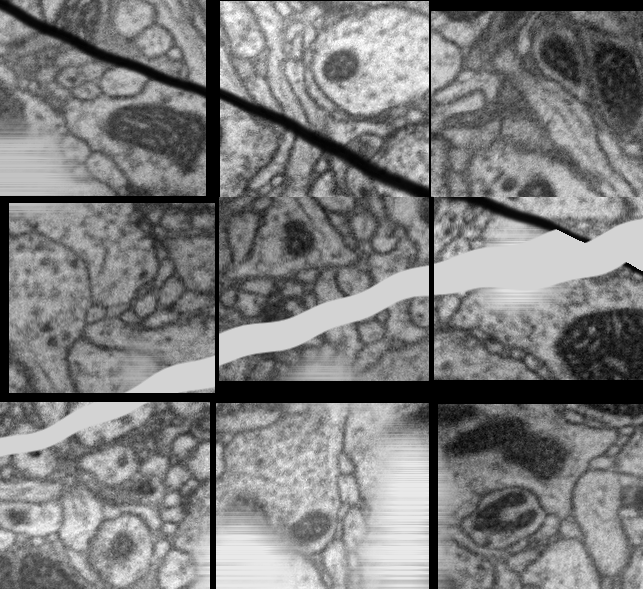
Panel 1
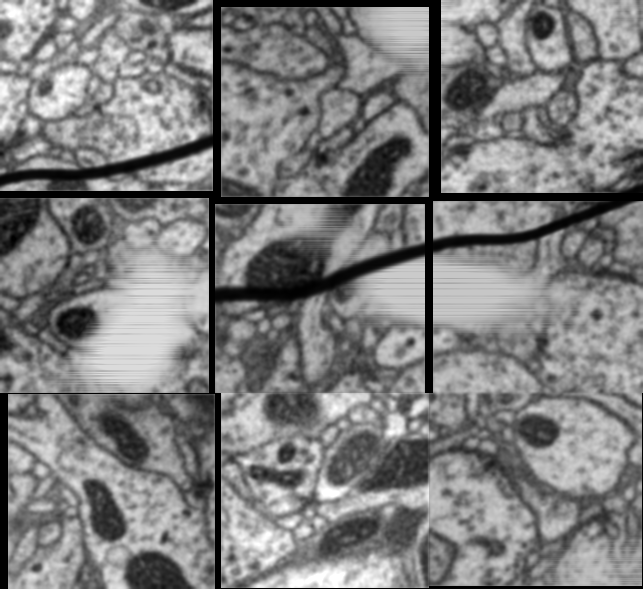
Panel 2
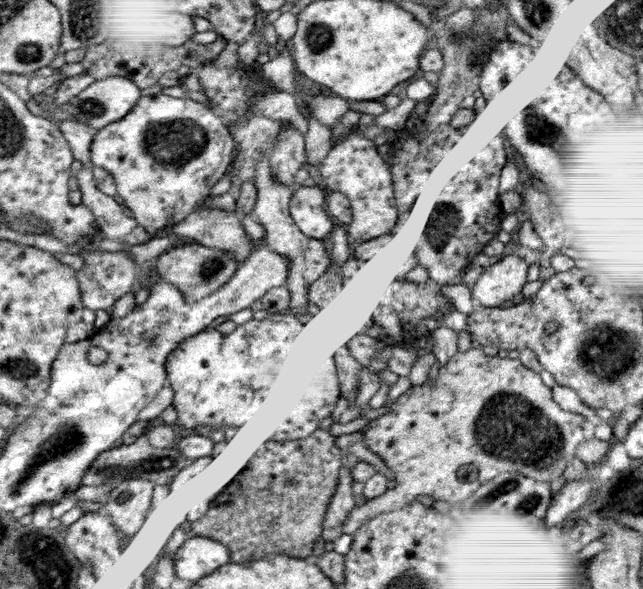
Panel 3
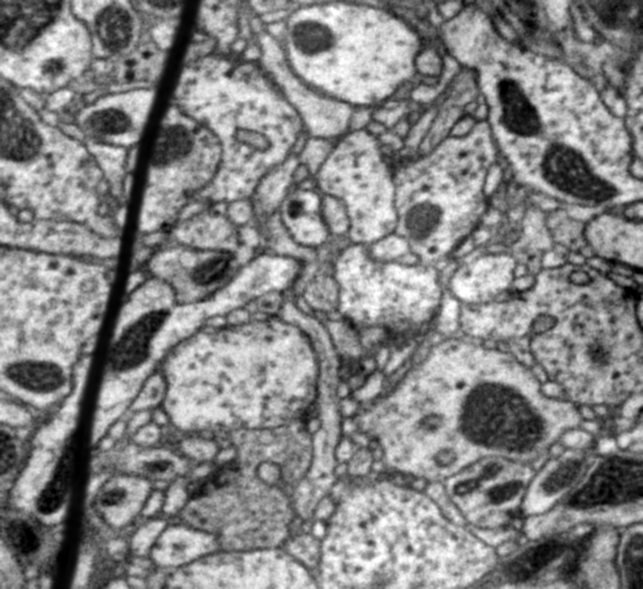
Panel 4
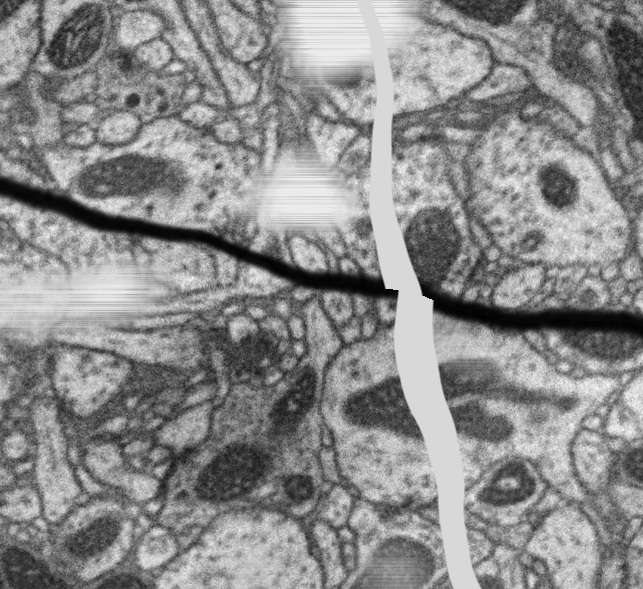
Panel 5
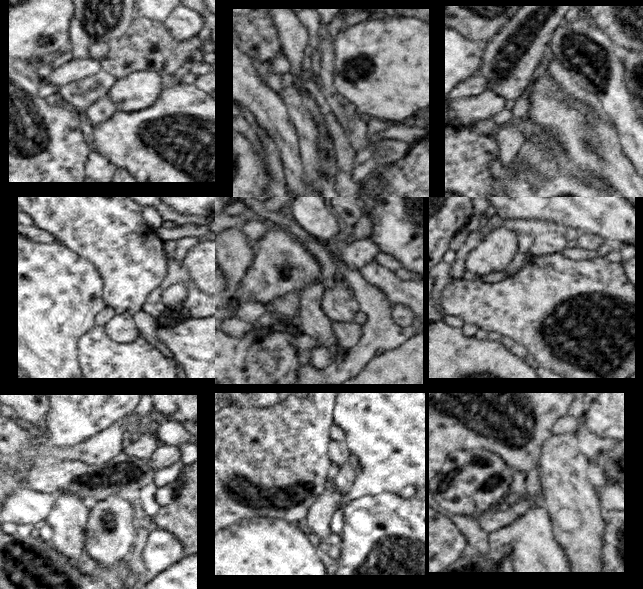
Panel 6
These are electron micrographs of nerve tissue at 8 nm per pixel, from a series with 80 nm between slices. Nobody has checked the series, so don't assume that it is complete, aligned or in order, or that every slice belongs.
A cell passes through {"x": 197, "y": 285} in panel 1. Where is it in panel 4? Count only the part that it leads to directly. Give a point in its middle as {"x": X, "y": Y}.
{"x": 195, "y": 274}

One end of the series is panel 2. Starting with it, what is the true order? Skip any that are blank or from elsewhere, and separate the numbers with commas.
2, 4, 3, 6, 1, 5

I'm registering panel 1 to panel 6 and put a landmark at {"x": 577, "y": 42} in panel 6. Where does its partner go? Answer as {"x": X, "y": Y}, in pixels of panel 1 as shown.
{"x": 552, "y": 35}

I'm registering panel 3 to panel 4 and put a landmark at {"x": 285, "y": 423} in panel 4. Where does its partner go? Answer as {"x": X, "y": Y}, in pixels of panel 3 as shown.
{"x": 308, "y": 436}

